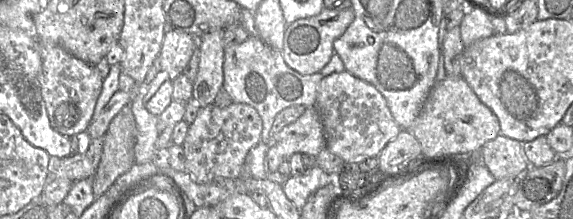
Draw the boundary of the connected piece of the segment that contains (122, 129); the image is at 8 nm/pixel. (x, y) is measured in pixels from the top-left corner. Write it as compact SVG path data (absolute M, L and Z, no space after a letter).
M127 105L112 119L103 137L101 159L92 177L92 192L95 199L102 196L119 176L127 172L135 164L134 147L136 136L135 118L130 105Z

